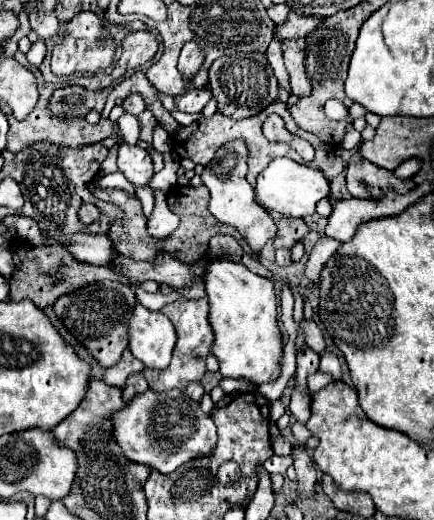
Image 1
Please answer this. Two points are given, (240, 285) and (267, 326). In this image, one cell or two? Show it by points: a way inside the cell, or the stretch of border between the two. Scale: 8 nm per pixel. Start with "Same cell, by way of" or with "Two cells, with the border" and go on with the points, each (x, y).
Same cell, by way of (253, 326)

